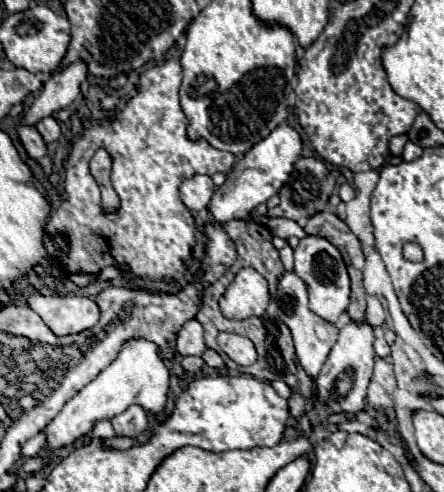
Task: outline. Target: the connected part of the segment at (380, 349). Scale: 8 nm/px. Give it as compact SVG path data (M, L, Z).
M381 326L374 328L374 349L377 356L385 358L391 353L391 348L388 348L388 343L384 337L384 330Z

